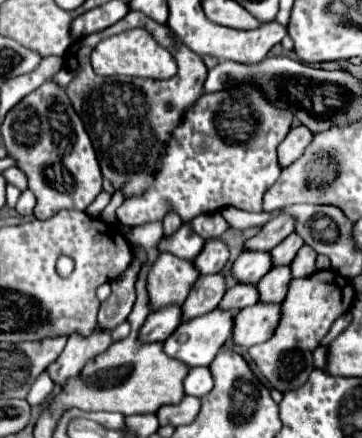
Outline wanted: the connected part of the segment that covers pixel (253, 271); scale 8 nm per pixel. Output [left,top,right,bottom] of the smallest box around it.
[232,250,272,284]

